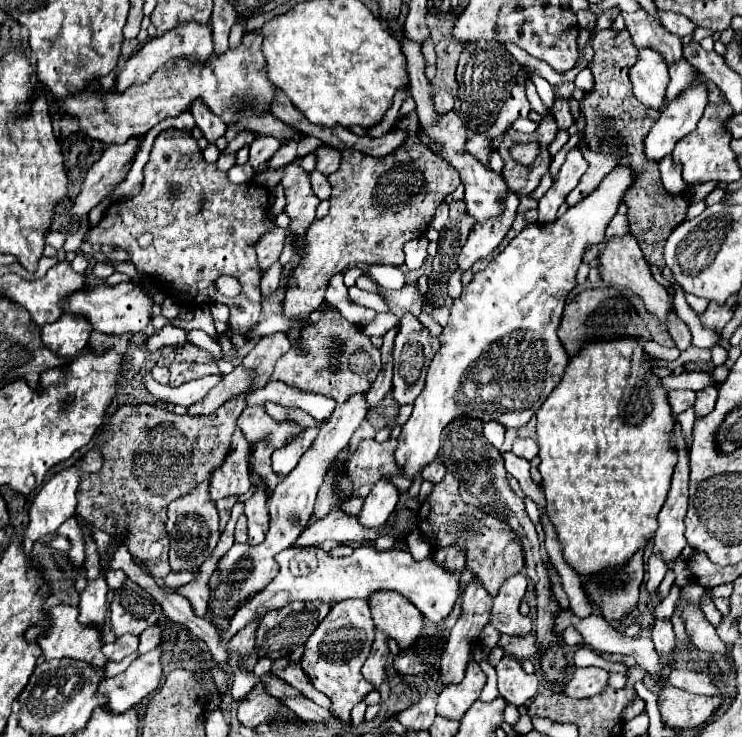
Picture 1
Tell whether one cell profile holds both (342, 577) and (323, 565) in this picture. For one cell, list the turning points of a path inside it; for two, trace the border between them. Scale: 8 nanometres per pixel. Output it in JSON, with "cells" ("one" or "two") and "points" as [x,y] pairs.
{"cells":"one","points":[[332,571]]}

